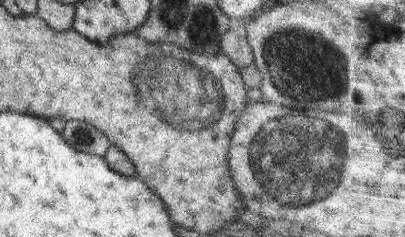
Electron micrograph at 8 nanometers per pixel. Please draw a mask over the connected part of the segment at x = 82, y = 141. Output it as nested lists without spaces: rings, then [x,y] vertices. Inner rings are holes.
[[[68,121],[62,135],[70,147],[74,147],[76,151],[82,151],[82,153],[92,153],[92,155],[103,157],[111,146],[102,131],[98,131],[96,127],[88,125],[88,123],[82,123],[82,121]]]

